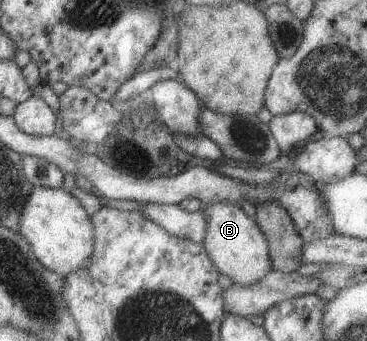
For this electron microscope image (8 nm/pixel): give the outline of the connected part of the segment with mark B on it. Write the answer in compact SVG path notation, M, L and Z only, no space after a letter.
M212 202L202 206L206 216L206 232L202 240L214 268L240 286L254 286L268 274L272 266L268 244L255 220L248 218L241 207L229 202Z

